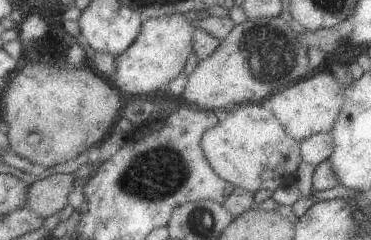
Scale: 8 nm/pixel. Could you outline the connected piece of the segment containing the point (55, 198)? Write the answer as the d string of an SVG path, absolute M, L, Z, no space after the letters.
M54 173L38 179L29 188L29 202L26 208L35 210L44 218L62 212L68 206L70 192L85 181L77 179L73 173Z

